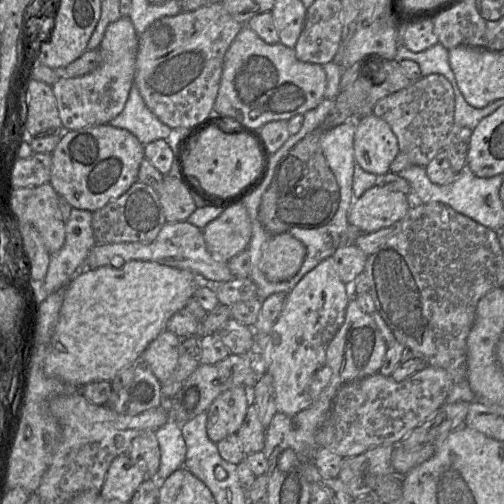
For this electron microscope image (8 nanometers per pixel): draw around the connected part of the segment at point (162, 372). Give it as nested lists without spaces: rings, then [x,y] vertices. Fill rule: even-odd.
[[[163,330],[144,350],[140,360],[145,362],[162,384],[172,375],[179,357],[181,338]]]

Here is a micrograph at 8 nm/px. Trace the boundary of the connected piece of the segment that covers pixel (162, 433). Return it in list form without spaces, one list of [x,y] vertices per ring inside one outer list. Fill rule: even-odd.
[[[171,419],[155,431],[155,437],[160,451],[160,464],[155,480],[159,482],[183,467],[186,446],[180,424]]]

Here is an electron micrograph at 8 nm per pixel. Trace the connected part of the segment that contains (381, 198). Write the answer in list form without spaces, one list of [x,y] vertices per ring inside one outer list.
[[[374,186],[359,198],[354,198],[348,223],[362,233],[375,232],[402,220],[412,205],[410,195],[384,186]]]

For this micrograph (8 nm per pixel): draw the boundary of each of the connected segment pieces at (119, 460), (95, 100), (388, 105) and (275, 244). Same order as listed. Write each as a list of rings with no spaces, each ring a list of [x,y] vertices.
[[[121,454],[111,462],[98,494],[105,500],[129,503],[145,479],[145,471],[133,463],[127,454]]]
[[[129,17],[108,25],[98,48],[101,61],[92,72],[76,78],[58,78],[52,86],[64,129],[76,131],[108,124],[124,109],[135,79],[138,38]]]
[[[441,74],[421,77],[413,84],[380,99],[372,113],[386,121],[398,139],[400,152],[404,153],[412,166],[426,167],[444,149],[444,142],[454,125],[455,97],[451,83]]]
[[[290,234],[271,236],[264,245],[260,269],[268,281],[283,282],[297,274],[305,256],[305,245]]]

